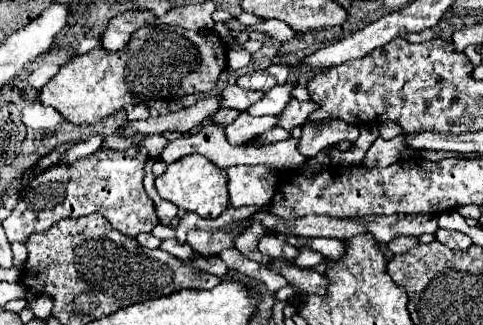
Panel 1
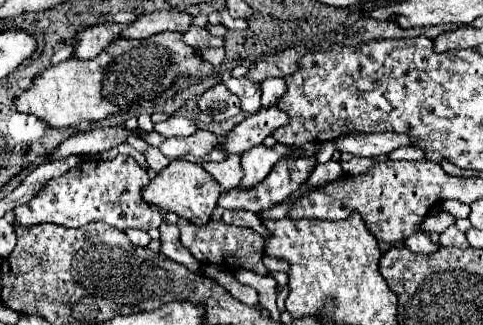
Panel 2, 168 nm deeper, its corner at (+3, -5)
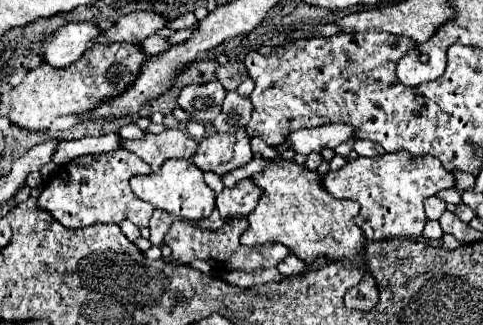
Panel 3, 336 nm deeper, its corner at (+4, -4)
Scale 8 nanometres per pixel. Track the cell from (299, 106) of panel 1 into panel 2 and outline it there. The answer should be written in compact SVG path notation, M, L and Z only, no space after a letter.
M277 106L273 108L261 108L251 118L237 124L231 132L225 136L219 136L219 146L223 146L229 154L237 152L243 154L249 148L261 144L267 136L271 136L277 128L287 126L291 118Z

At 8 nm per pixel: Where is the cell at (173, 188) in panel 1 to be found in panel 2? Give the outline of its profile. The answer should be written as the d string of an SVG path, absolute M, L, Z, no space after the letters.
M173 160L169 166L165 166L143 190L143 198L157 208L163 208L167 212L175 212L181 218L187 218L189 222L195 222L197 226L203 226L211 220L213 210L217 208L219 198L219 182L203 170L201 164L187 162L187 160Z

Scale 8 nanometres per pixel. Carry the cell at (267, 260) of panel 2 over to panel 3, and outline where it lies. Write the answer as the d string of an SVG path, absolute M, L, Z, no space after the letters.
M288 255L284 261L280 261L280 263L276 265L276 269L280 271L280 275L290 277L290 275L298 275L298 273L310 269L310 265L308 265L306 261L302 261L300 257L296 257L296 255Z

